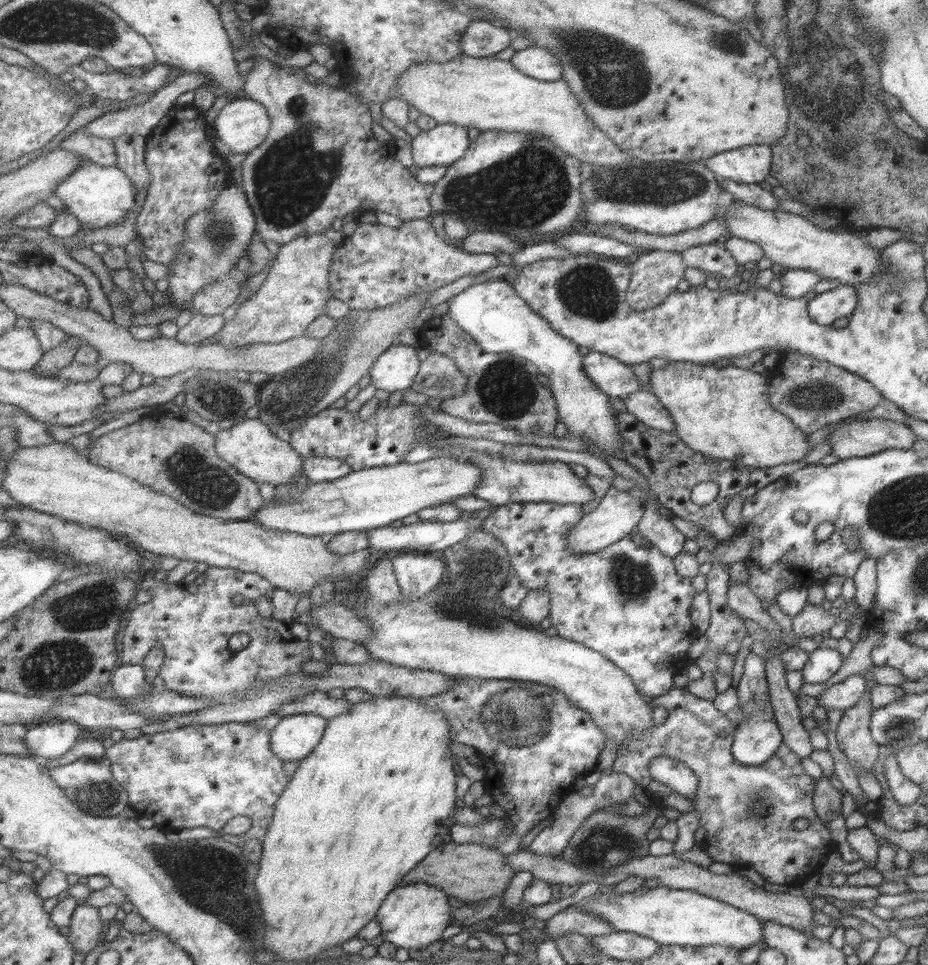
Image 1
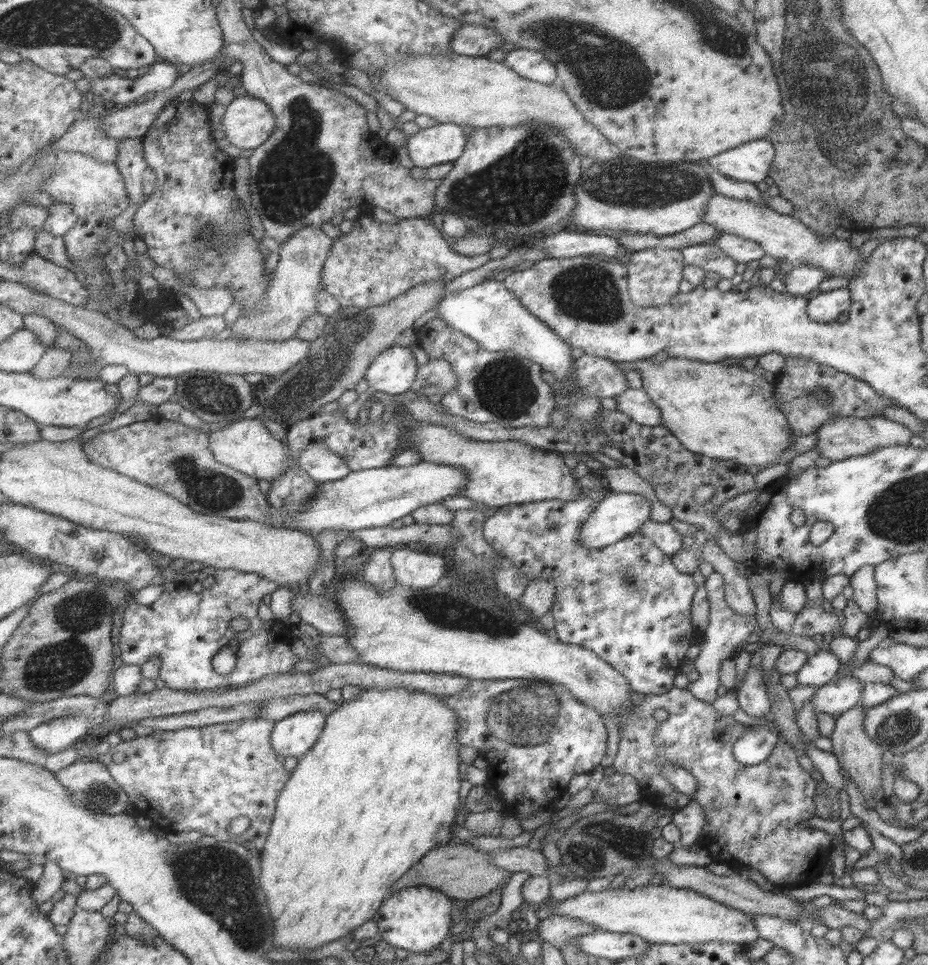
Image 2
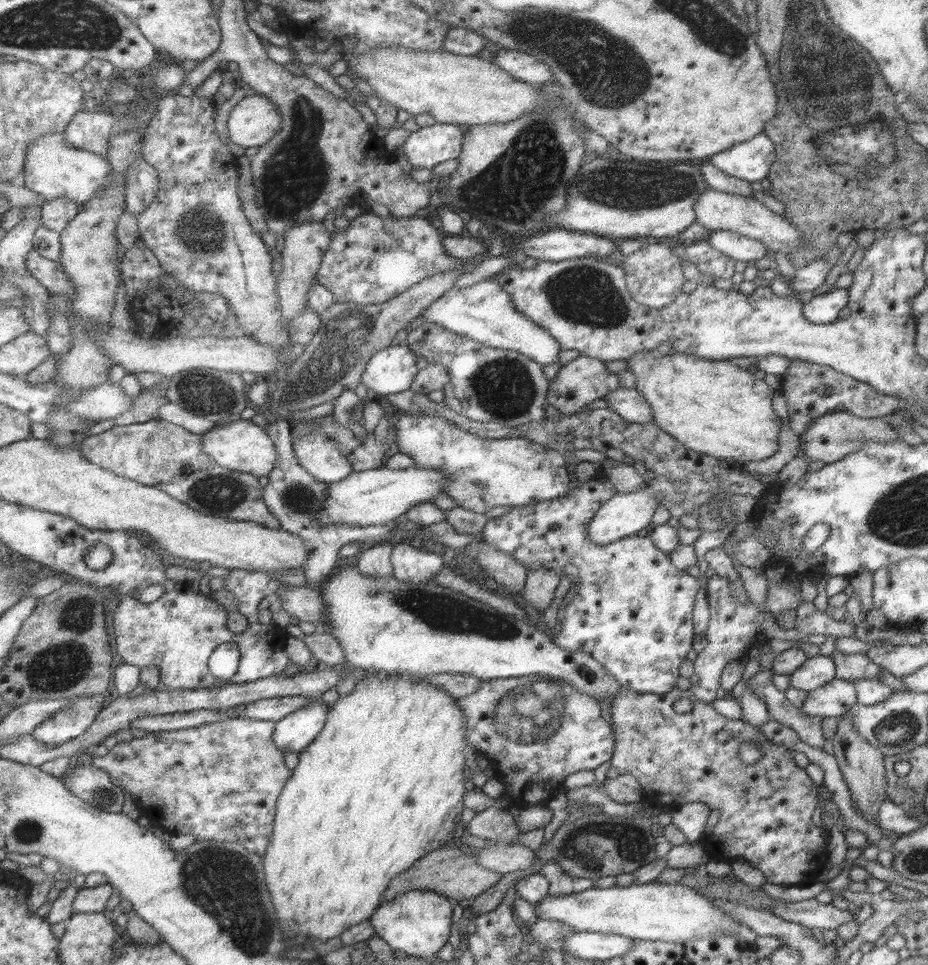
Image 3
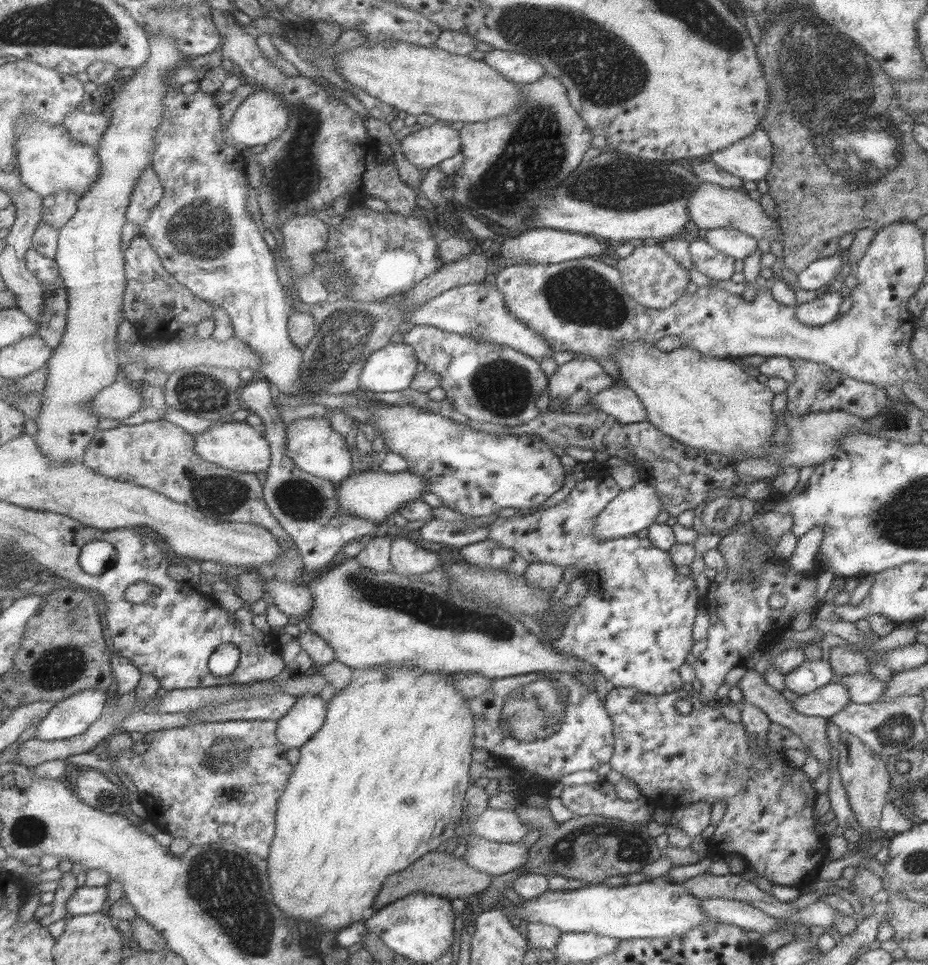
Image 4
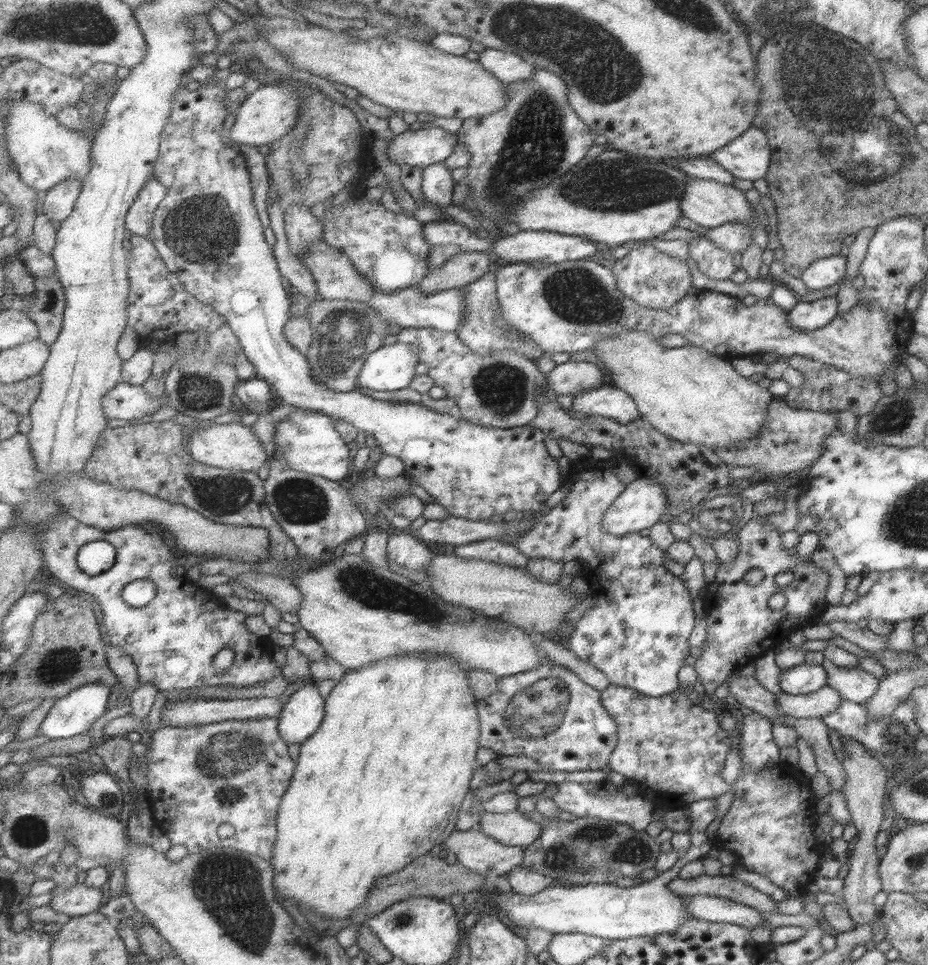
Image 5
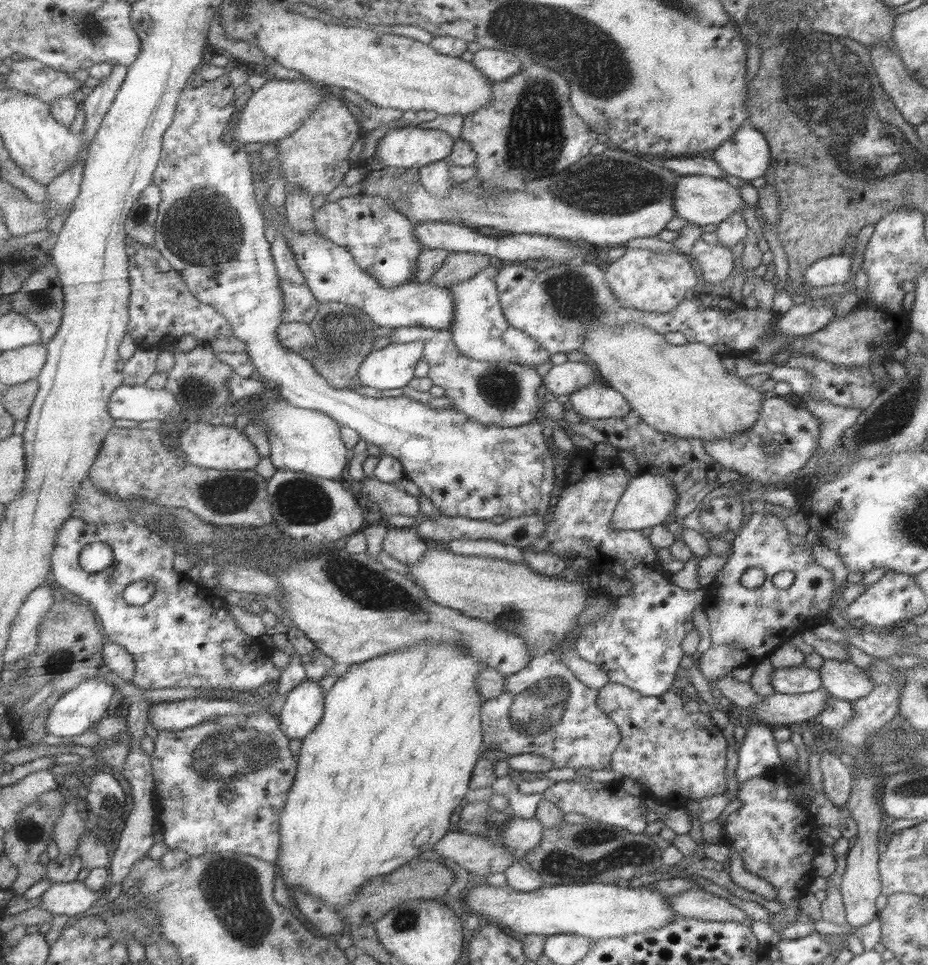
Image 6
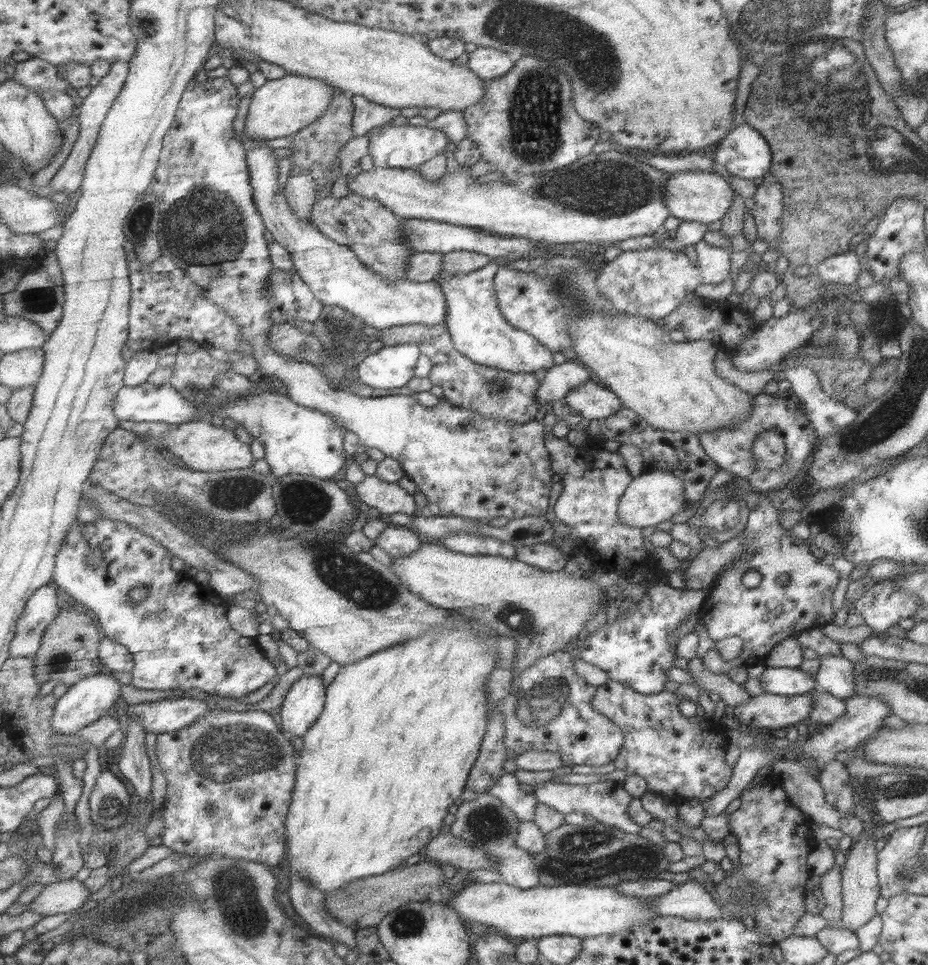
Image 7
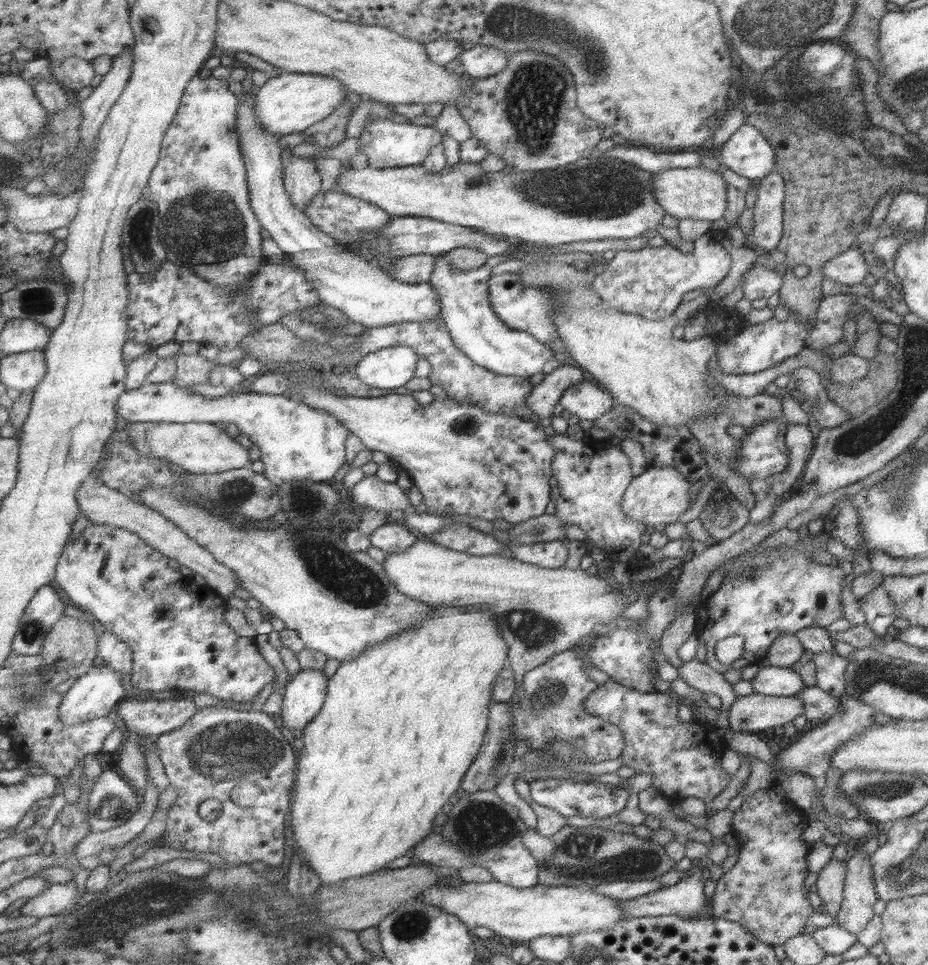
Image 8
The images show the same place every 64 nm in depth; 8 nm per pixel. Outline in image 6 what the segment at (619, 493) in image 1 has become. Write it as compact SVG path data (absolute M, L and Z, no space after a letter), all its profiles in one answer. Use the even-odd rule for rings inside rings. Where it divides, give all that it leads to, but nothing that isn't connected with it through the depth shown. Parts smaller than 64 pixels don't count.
M637 474L630 478L621 497L615 503L613 518L609 519L615 530L641 530L661 524L673 512L677 492L669 478L663 474Z

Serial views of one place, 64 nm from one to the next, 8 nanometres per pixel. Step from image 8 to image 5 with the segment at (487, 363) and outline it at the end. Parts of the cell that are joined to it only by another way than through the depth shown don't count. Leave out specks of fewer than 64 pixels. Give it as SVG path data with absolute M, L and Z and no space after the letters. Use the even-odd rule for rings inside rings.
M491 270L474 284L463 288L465 295L467 295L467 318L465 318L465 324L461 326L461 330L457 331L457 333L459 333L461 340L465 341L473 351L477 351L481 355L499 351L517 351L517 353L527 355L529 359L538 362L539 358L545 354L545 350L538 346L535 340L530 337L525 338L523 334L517 334L513 328L509 332L505 332L508 321L503 317L496 276L497 272Z

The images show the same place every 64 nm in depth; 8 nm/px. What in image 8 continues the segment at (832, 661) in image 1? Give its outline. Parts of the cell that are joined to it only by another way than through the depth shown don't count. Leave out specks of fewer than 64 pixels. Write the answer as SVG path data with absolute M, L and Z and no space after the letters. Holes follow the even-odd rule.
M772 665L759 669L750 683L753 693L765 696L794 696L805 687L797 672Z

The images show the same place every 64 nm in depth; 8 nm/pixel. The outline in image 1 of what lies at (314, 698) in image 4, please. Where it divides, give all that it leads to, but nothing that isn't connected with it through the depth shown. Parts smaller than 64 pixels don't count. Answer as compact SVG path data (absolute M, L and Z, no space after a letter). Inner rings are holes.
M319 714L283 718L272 731L272 750L284 762L300 764L318 748L329 720Z

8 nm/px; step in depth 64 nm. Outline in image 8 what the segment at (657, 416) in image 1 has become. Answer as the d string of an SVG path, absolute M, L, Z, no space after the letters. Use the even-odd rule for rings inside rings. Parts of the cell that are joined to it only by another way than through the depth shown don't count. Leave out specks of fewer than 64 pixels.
M583 380L575 386L565 390L560 400L565 415L575 415L579 420L593 421L605 415L614 402L611 393L608 393L592 380Z

